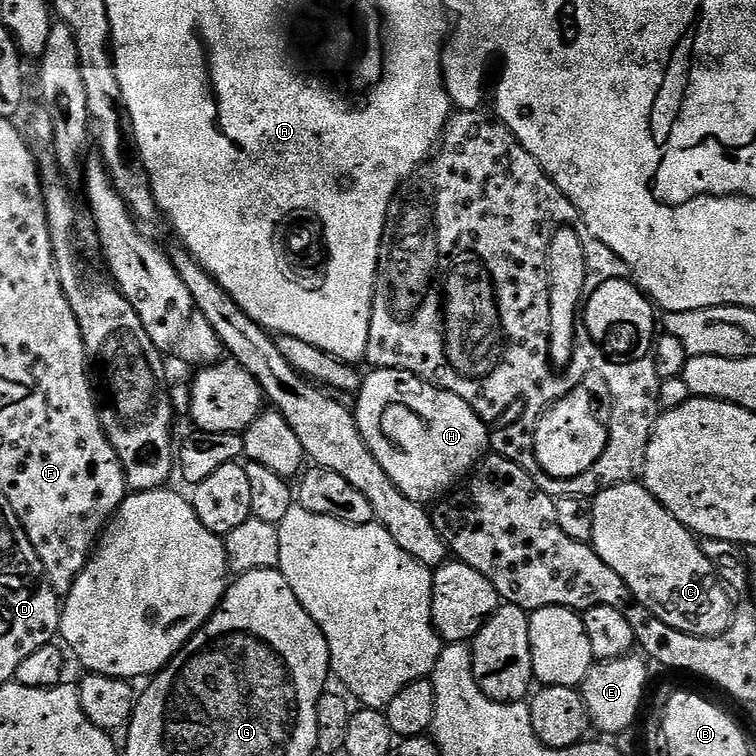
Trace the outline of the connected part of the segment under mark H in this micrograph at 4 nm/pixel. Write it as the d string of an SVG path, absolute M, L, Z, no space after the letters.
M378 368L369 373L363 379L360 391L355 393L354 411L358 430L366 446L370 446L370 454L378 458L382 470L390 474L390 482L394 482L394 486L398 486L406 498L425 506L439 501L445 494L451 493L489 451L489 425L465 400L458 398L458 394L450 394L445 388L438 388L413 372Z

